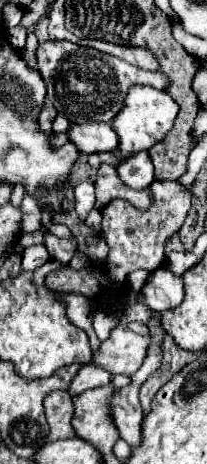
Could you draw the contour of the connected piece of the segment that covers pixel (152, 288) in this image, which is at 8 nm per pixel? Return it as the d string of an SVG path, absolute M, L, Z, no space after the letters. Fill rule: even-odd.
M159 266L139 292L127 292L127 304L135 304L139 296L157 312L177 308L185 296L183 276L175 276L167 266Z

